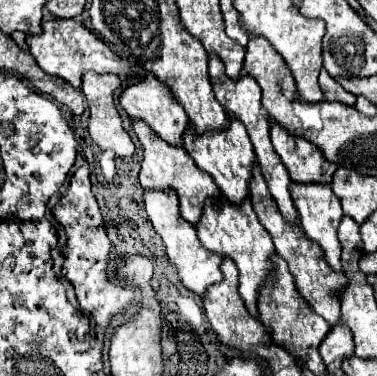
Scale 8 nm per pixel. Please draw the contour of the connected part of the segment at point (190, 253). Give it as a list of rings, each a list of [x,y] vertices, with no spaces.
[[[144,190],[144,206],[148,212],[150,222],[154,224],[154,230],[162,236],[164,244],[166,244],[166,252],[170,262],[178,268],[182,284],[196,292],[196,294],[204,294],[204,290],[210,284],[216,284],[222,280],[222,272],[220,272],[220,264],[222,264],[222,256],[218,256],[216,252],[210,252],[202,246],[202,242],[196,238],[196,228],[190,226],[178,210],[178,196],[174,190]]]

